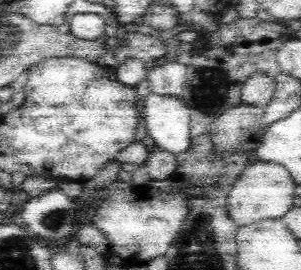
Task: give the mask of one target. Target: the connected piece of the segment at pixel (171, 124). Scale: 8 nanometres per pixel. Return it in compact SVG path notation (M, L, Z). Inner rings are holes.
M149 93L143 98L143 124L155 146L181 155L191 138L191 115L187 103L178 97Z

